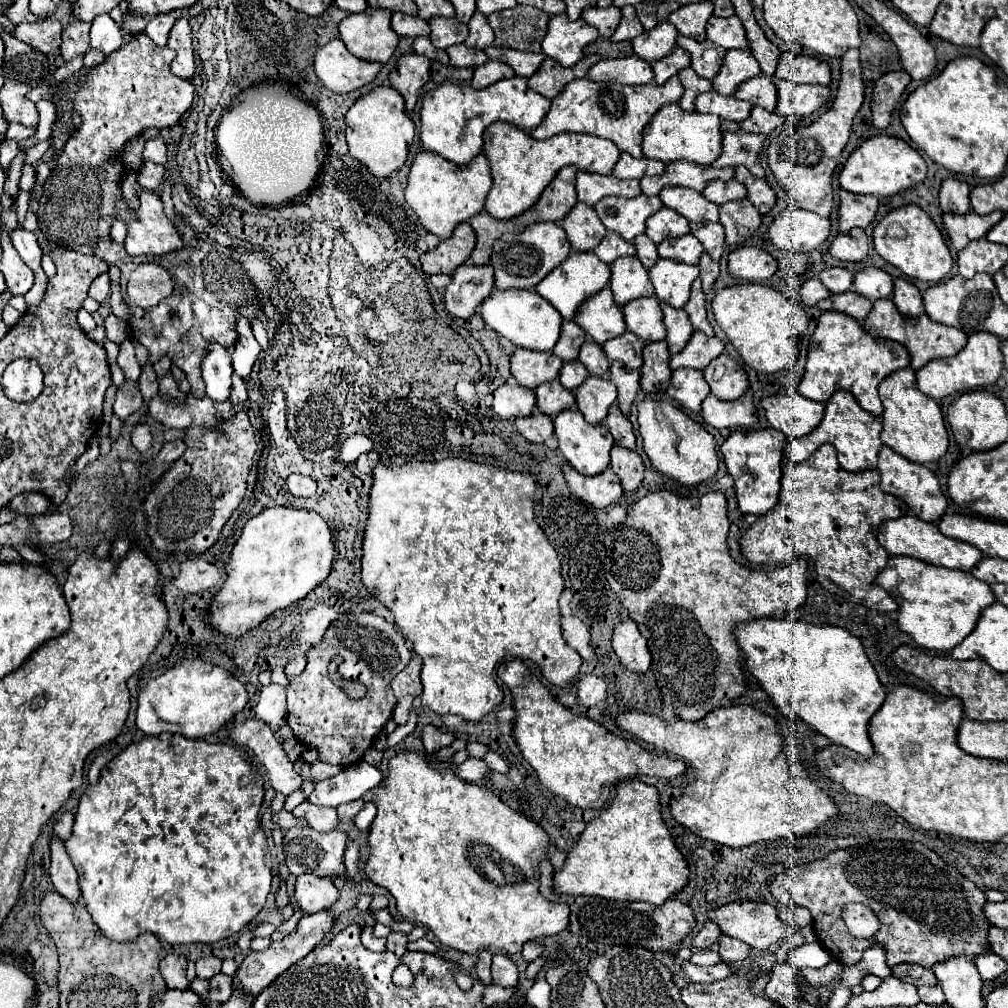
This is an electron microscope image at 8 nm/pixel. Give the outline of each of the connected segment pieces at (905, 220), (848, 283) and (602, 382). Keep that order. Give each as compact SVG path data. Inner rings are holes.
M905 205L901 209L889 211L873 229L875 251L891 265L901 269L911 279L921 279L929 283L941 281L953 265L949 247L931 217L917 205Z
M829 267L821 271L819 279L831 293L845 293L853 287L853 275L845 267Z
M589 375L577 389L575 399L585 421L597 425L603 423L603 419L607 417L607 409L615 403L617 389L609 379Z

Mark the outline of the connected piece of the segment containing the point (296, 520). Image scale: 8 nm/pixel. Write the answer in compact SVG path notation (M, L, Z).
M289 507L261 511L245 523L225 563L227 579L209 605L209 627L227 637L243 637L277 609L293 605L323 583L331 571L333 559L335 547L331 531L321 515Z

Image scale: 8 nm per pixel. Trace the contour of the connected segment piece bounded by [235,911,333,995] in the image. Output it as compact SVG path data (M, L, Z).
M321 911L321 913L313 913L313 915L303 915L299 925L297 925L297 929L291 935L287 935L283 941L275 941L265 951L259 951L259 953L251 951L245 957L243 965L237 969L237 975L235 975L235 979L239 981L239 987L245 993L249 993L249 995L259 995L265 987L269 987L271 981L275 981L281 973L285 973L293 963L297 963L299 959L309 955L325 939L325 935L331 929L333 929L333 915L329 911Z

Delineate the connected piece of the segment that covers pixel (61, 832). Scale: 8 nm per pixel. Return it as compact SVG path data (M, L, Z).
M63 813L61 819L55 823L55 835L57 835L61 841L67 841L67 839L71 837L73 821L75 821L75 817L73 817L71 813Z

